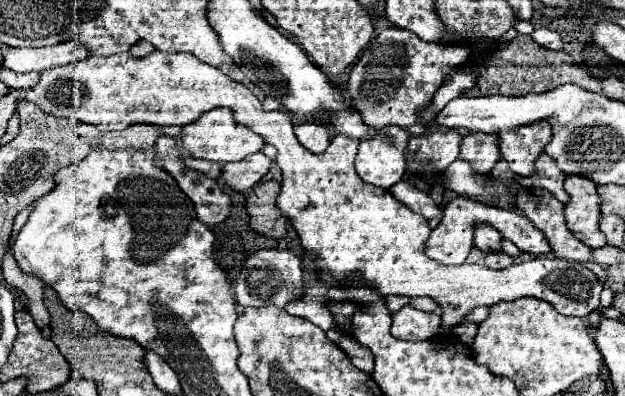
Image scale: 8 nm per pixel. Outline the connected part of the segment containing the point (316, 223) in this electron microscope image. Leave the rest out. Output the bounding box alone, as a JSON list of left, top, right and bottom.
[24,50,602,330]

